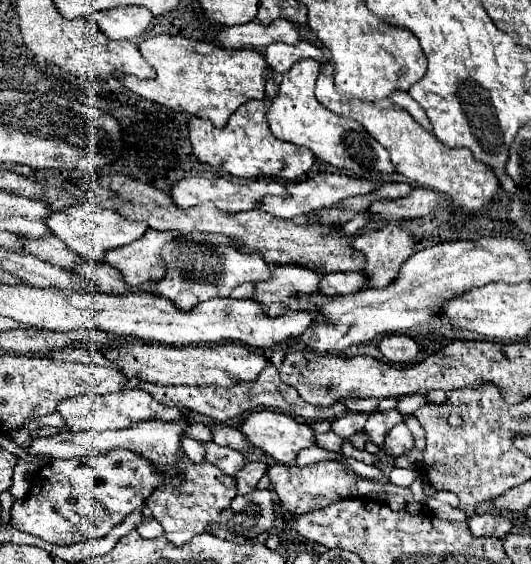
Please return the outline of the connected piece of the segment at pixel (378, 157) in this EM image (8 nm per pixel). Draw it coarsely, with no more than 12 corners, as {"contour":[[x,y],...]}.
{"contour":[[320,65],[282,77],[266,115],[282,141],[354,177],[394,173],[358,121],[314,97]]}

